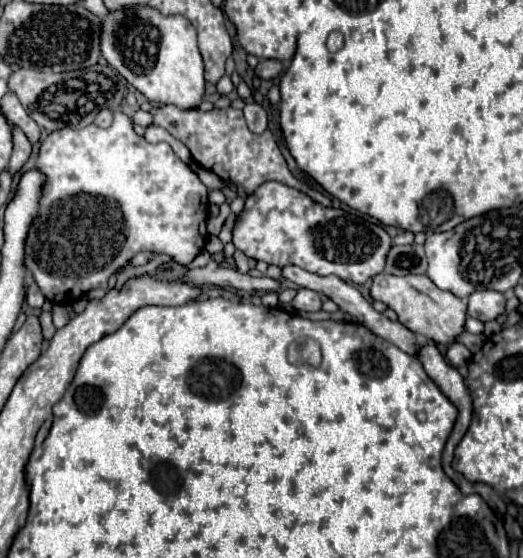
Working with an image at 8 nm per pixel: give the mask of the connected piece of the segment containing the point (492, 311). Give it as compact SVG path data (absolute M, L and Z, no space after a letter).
M478 290L468 296L468 316L482 322L496 320L506 308L506 300L496 290Z

